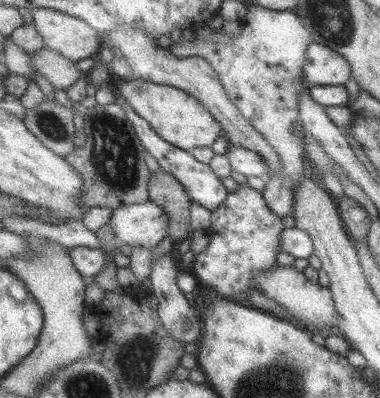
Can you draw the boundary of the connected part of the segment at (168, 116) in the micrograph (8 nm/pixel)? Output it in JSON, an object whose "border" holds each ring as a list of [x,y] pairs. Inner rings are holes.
{"border":[[[139,77],[120,83],[118,95],[150,121],[167,141],[187,151],[213,145],[222,133],[222,125],[218,124],[211,110],[194,94],[174,85],[161,85]]]}

